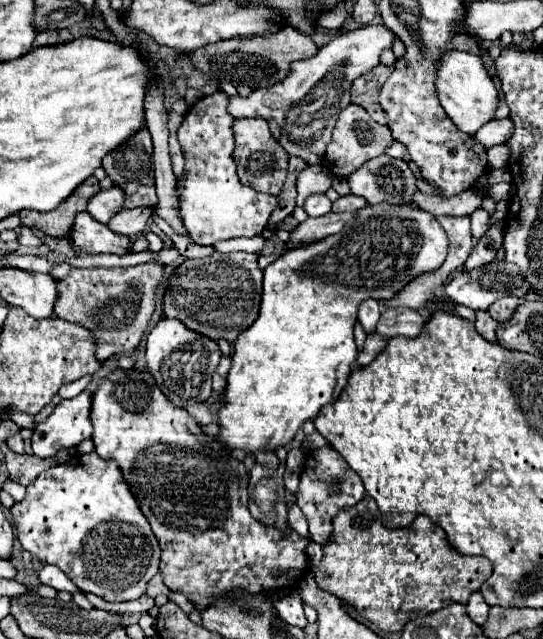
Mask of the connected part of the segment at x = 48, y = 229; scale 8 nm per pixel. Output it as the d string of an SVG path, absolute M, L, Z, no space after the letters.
M91 177L91 179L87 179L87 183L83 183L83 187L79 187L79 191L75 191L75 195L71 195L71 199L67 199L67 203L63 203L63 207L57 207L55 211L49 211L49 213L21 211L19 213L21 223L25 227L37 229L51 237L69 237L75 215L79 211L85 211L89 199L93 195L97 195L99 191L101 191L99 181L95 177Z

